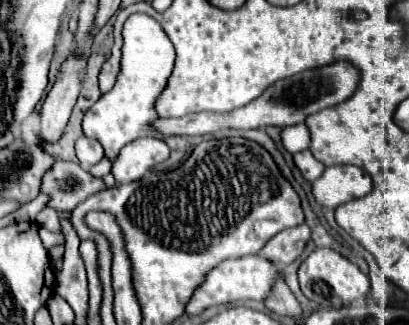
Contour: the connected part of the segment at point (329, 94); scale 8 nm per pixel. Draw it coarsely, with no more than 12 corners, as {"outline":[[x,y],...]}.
{"outline":[[352,65],[272,83],[230,113],[160,119],[164,133],[208,135],[302,123],[356,89]]}

